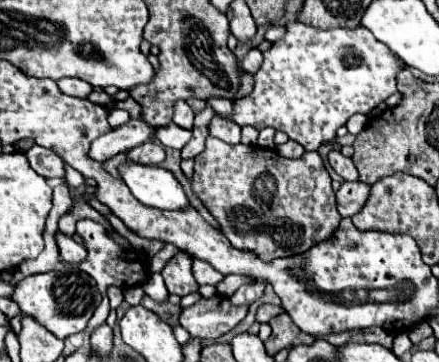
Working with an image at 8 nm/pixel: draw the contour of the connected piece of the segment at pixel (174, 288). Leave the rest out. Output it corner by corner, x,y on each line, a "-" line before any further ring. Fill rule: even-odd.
184,251
172,257
172,261
162,269
162,277
168,291
180,297
194,293
198,289
198,283
194,281
192,275
192,257

